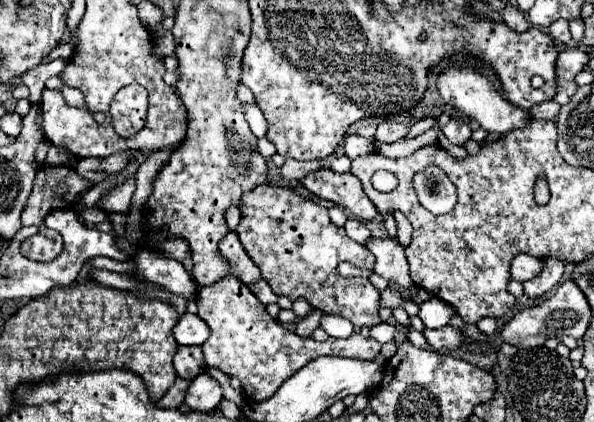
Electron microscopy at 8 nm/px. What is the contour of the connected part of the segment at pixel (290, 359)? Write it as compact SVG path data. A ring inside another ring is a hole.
M233 275L223 277L223 281L217 281L211 287L201 287L197 293L197 305L197 315L211 329L209 339L203 343L205 363L237 377L245 397L253 403L271 399L285 379L295 375L307 361L315 357L339 355L353 359L373 359L381 349L379 341L373 337L363 337L361 333L353 333L347 339L329 337L323 343L317 343L311 337L299 337L293 331L281 327L281 323L267 313L265 305L259 303L251 289Z

